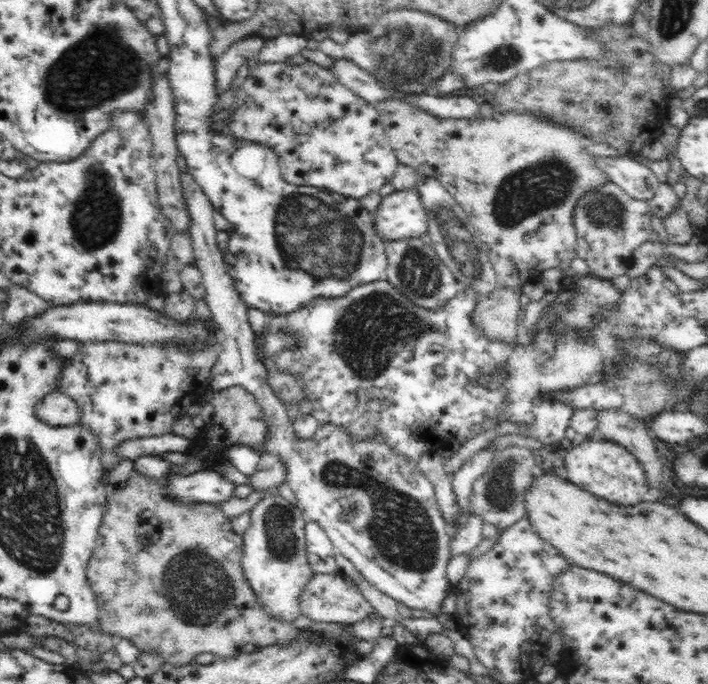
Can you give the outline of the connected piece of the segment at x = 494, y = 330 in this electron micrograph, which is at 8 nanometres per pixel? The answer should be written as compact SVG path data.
M499 286L498 289L494 290L487 297L480 299L471 312L471 322L473 325L480 330L485 332L483 335L490 340L496 342L513 343L516 340L516 330L518 328L518 310L520 310L520 294L521 291L518 289L512 289L508 287Z

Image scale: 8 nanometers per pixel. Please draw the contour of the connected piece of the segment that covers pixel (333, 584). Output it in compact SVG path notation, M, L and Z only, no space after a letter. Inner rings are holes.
M316 574L308 581L300 596L301 612L313 621L324 623L341 623L352 626L356 622L364 621L372 617L375 609L368 603L366 597L352 584L340 576L340 574Z

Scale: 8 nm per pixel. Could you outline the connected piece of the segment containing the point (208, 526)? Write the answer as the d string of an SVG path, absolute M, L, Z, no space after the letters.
M134 470L126 486L112 490L110 487L107 493L106 512L102 515L101 523L98 527L98 536L95 540L92 556L86 567L86 574L90 588L96 595L99 609L99 623L102 632L112 635L114 638L127 639L134 643L141 652L152 652L164 660L166 666L179 667L181 664L194 662L194 658L202 652L210 652L218 658L230 658L241 655L242 653L251 653L262 649L268 645L274 645L276 636L274 630L276 626L270 624L276 623L268 614L266 608L258 605L255 592L249 585L240 560L242 560L243 535L233 530L232 520L224 515L218 503L182 503L178 499L170 498L166 495L166 479L148 479L144 475Z

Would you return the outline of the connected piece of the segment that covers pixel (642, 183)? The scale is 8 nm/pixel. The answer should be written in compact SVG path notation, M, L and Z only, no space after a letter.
M634 155L618 158L598 156L596 167L631 198L648 202L656 196L660 182L652 170L637 162Z

